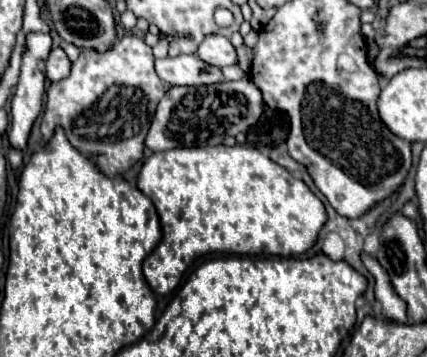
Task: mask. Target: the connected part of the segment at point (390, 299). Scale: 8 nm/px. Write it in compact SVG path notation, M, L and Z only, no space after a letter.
M363 254L363 264L375 278L375 296L379 298L379 302L383 306L383 316L391 318L395 322L407 322L407 304L395 294L389 278L387 278L387 272L379 266L379 262L375 258L365 256L365 254Z

